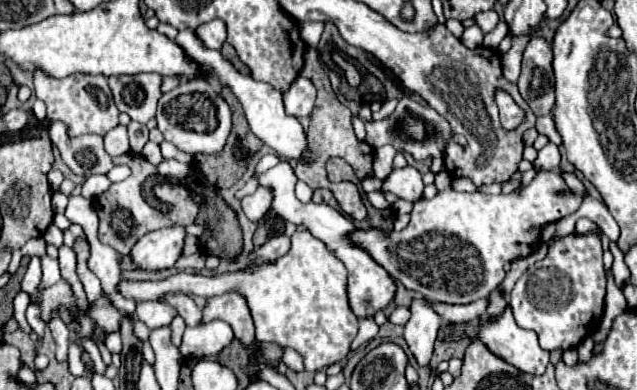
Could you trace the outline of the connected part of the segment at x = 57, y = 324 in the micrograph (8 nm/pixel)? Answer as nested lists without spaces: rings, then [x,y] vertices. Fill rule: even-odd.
[[[56,313],[56,317],[52,317],[52,321],[48,321],[48,327],[50,327],[52,337],[56,341],[56,357],[58,357],[58,361],[64,361],[68,355],[70,331],[68,331],[66,323],[60,319],[60,313]]]

